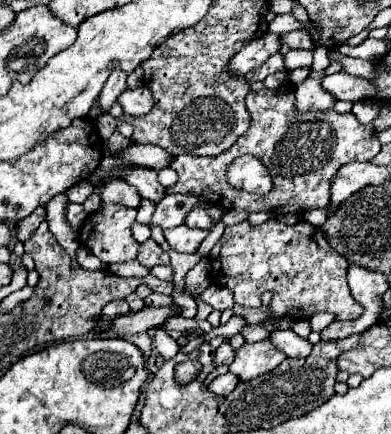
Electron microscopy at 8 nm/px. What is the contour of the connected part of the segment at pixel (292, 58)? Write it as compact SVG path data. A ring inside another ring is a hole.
M289 50L285 54L285 68L309 68L313 64L313 50Z

